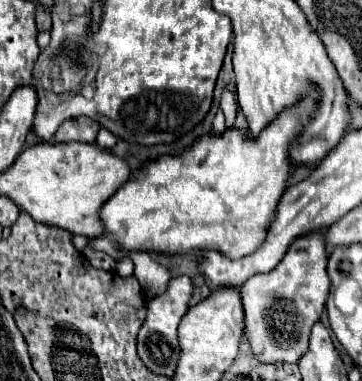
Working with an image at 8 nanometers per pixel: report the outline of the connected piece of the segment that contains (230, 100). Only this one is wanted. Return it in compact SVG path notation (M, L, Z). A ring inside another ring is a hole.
M224 87L222 95L220 95L220 107L224 111L226 121L230 121L230 125L234 125L234 119L236 119L236 99L234 99L234 95L232 95L232 91L228 87Z

